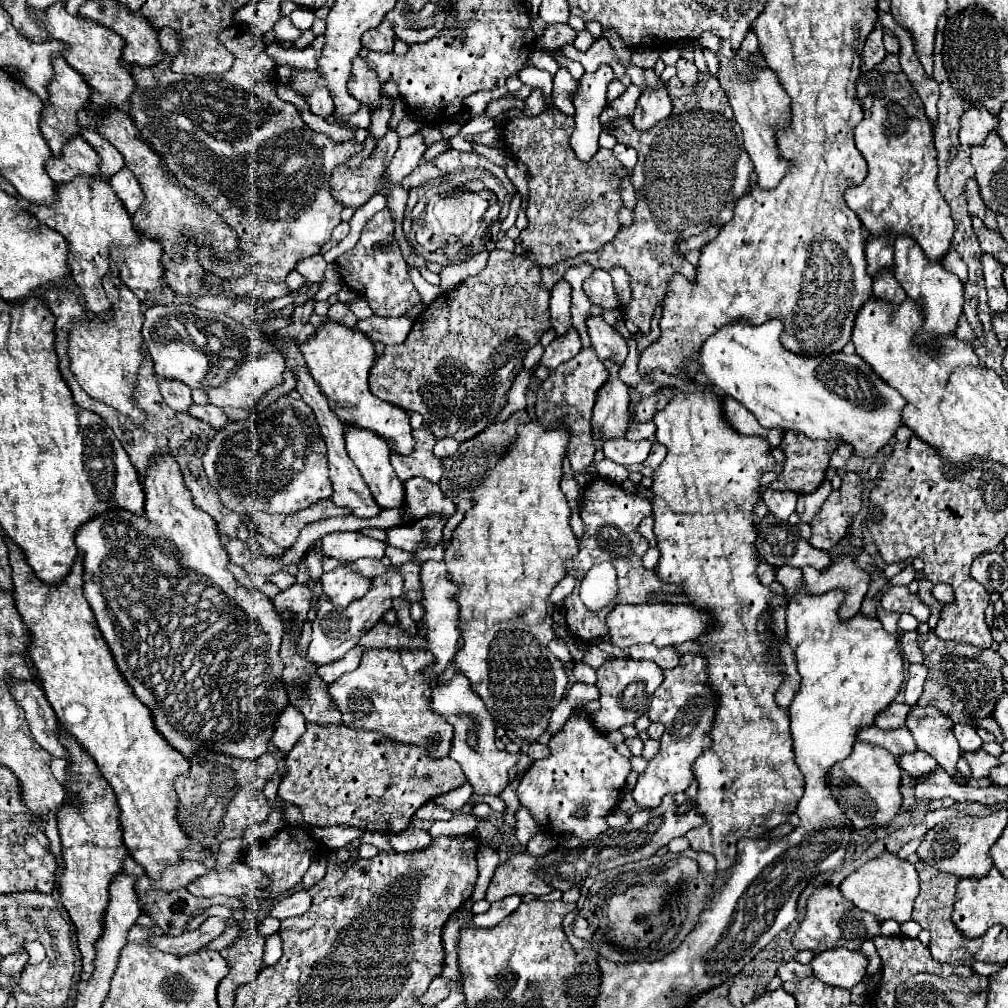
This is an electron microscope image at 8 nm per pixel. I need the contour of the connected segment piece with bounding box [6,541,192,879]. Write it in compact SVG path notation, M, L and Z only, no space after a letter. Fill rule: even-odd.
M6 541L10 547L10 567L12 567L12 581L14 581L14 595L16 595L16 609L22 615L24 623L32 631L32 649L30 659L36 665L36 675L40 679L42 689L46 691L46 699L50 701L52 709L56 711L57 719L62 727L76 737L80 747L96 761L102 777L114 789L116 803L120 807L120 827L124 833L124 845L128 847L132 859L140 863L150 879L162 879L164 871L180 861L184 861L184 851L190 849L192 839L182 831L178 823L178 793L174 791L174 783L180 775L190 771L190 763L178 751L174 751L162 735L154 729L150 709L144 707L120 675L112 653L106 641L100 635L96 625L94 613L82 593L82 557L72 565L68 577L58 585L46 585L26 563L22 551Z

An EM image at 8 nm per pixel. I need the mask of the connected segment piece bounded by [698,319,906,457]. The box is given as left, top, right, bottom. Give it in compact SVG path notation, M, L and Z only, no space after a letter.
M736 319L702 343L700 371L714 387L752 411L766 429L796 431L808 439L840 437L862 457L882 449L902 425L900 411L906 405L902 395L874 375L872 367L858 355L806 357L786 351L780 343L782 331L784 323L778 319L762 325Z

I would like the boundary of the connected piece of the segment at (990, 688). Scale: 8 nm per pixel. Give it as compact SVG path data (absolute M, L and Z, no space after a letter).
M928 633L918 637L918 645L924 653L924 665L928 667L928 677L918 705L934 705L954 723L970 725L976 717L990 717L994 703L1004 693L1004 677L1000 667L1004 659L994 649L982 651L982 647L970 647L960 643L946 643L938 635Z

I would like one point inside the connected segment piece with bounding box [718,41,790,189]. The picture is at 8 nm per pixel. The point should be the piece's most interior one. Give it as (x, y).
(761, 107)

